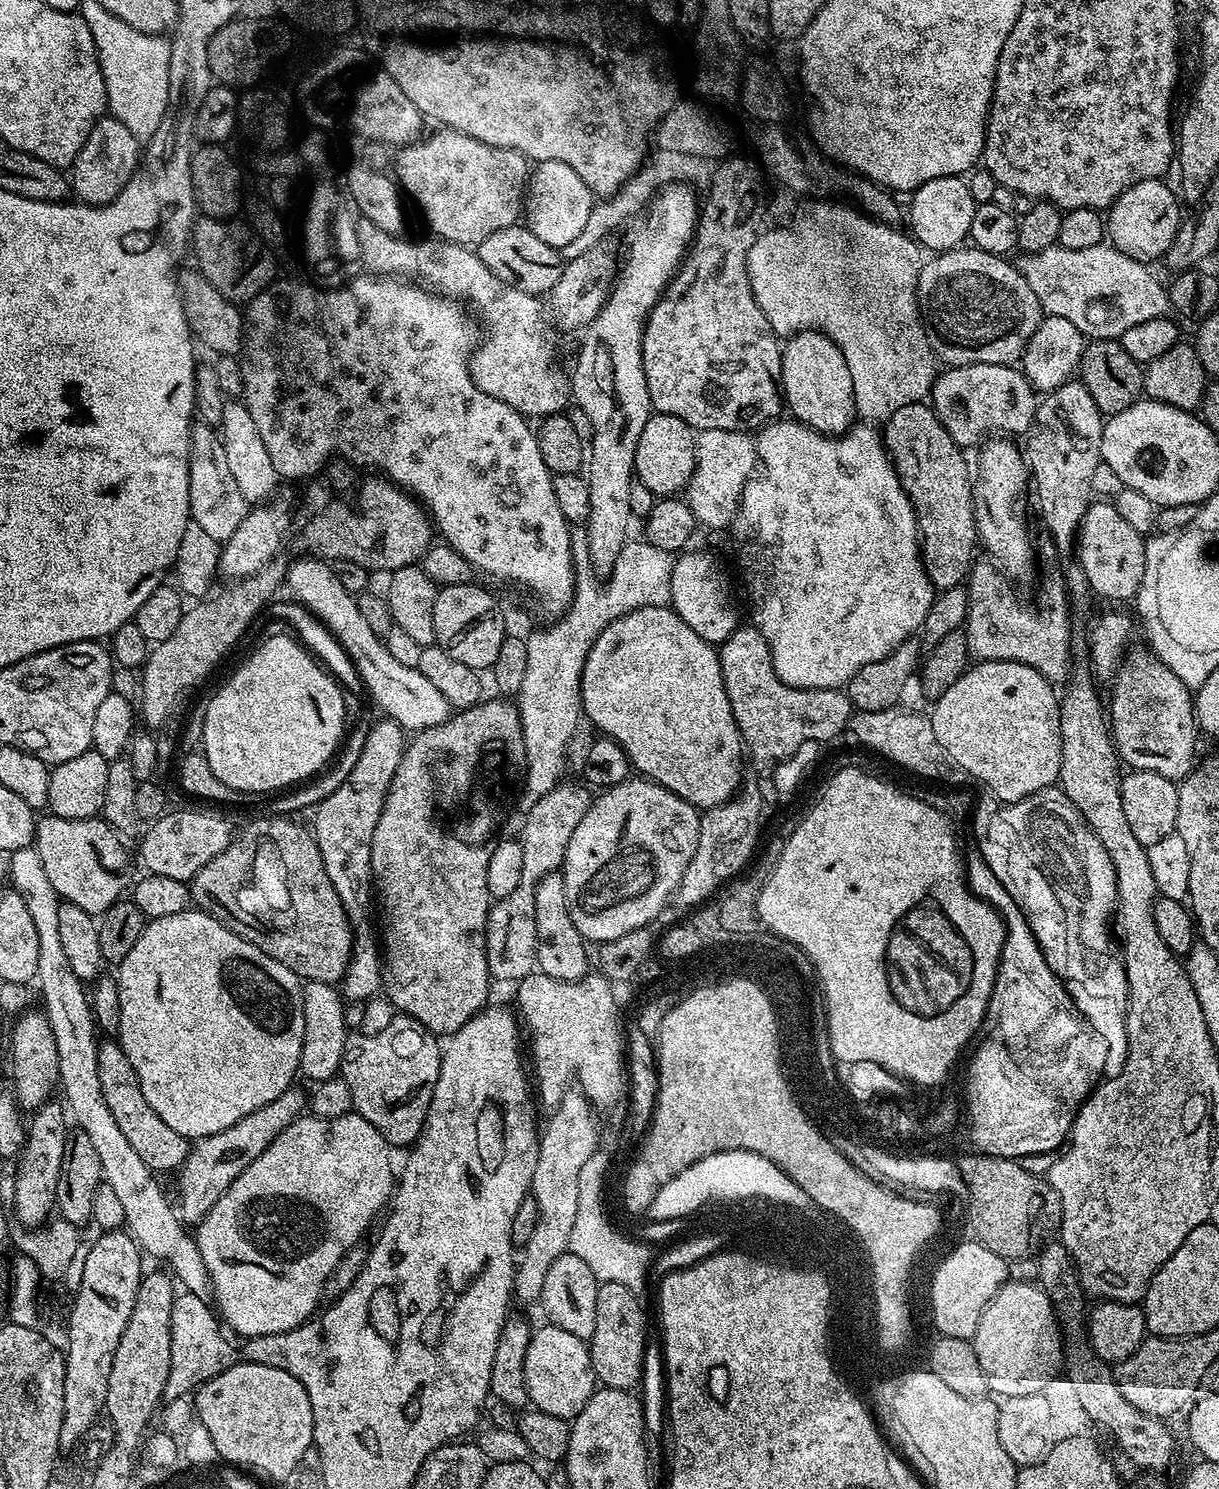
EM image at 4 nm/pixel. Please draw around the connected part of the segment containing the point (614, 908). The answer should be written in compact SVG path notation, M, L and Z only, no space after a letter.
M647 778L623 780L621 784L615 784L612 788L603 789L593 799L590 810L586 810L586 815L582 817L582 822L578 822L574 835L570 837L570 846L566 846L566 854L562 865L566 906L569 908L569 916L573 919L574 926L577 927L579 934L584 937L585 941L592 942L592 940L596 940L597 945L602 945L614 938L622 938L622 934L630 934L632 930L647 928L653 923L651 920L667 904L670 904L677 886L682 882L682 874L686 874L686 866L690 866L690 858L694 858L696 847L698 846L698 834L700 833L700 817L701 813L690 802L678 798L678 794L666 790L661 784L655 784L653 780Z

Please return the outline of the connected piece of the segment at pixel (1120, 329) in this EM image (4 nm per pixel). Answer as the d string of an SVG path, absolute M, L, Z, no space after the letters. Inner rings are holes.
M1057 242L1046 250L1017 255L1014 263L1022 278L1030 282L1041 309L1049 316L1074 322L1085 338L1114 340L1138 322L1150 322L1150 318L1162 318L1173 311L1168 289L1160 285L1148 269L1151 267L1143 260L1126 258L1108 242L1086 246L1086 250L1070 250Z

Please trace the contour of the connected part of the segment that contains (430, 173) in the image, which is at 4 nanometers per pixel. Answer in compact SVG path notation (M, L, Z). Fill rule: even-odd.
M441 127L436 133L425 135L415 144L399 149L394 156L394 176L401 189L420 207L426 223L432 227L431 235L455 244L475 246L490 234L506 230L517 223L525 211L525 191L528 187L530 161L516 150L486 146L478 138L470 138L452 128Z

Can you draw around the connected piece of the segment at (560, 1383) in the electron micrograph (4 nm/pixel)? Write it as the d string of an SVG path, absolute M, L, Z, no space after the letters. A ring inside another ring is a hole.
M543 1326L536 1328L526 1350L526 1390L531 1407L538 1412L554 1414L554 1418L571 1421L586 1406L598 1387L592 1372L588 1344L566 1334L566 1330Z

